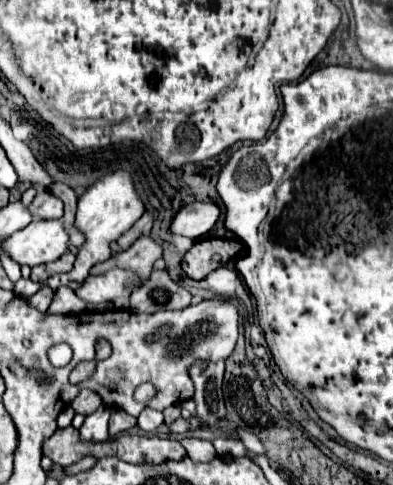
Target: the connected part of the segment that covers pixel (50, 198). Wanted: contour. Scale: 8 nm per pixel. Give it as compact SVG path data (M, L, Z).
M40 190L38 196L34 198L34 202L30 204L30 212L32 212L34 216L38 216L38 218L46 218L46 220L62 218L64 202L62 202L58 196Z

